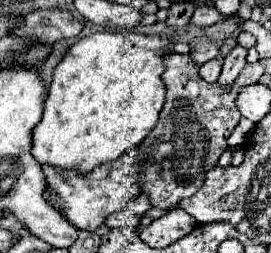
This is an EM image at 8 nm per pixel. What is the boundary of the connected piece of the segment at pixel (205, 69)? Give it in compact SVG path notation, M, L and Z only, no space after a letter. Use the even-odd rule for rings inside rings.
M219 54L217 58L205 62L205 64L199 68L199 76L201 76L203 80L207 80L207 82L217 82L217 78L219 78L219 74L221 74L223 62L225 62L225 56L223 56L223 54Z

